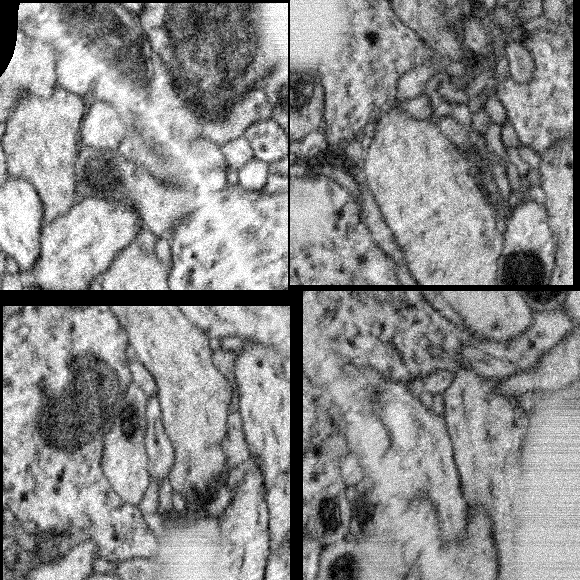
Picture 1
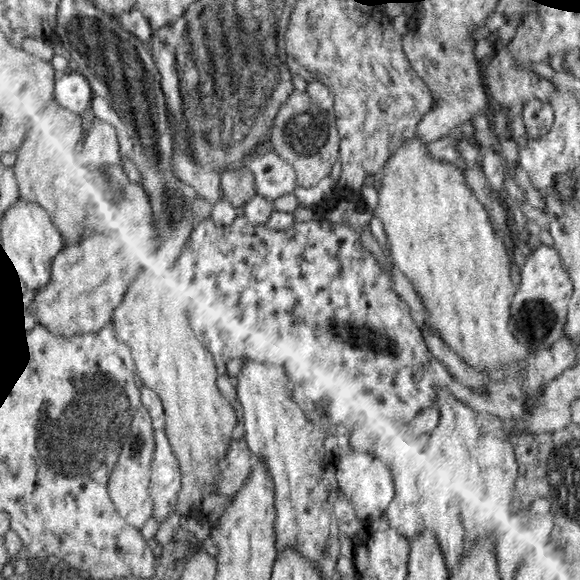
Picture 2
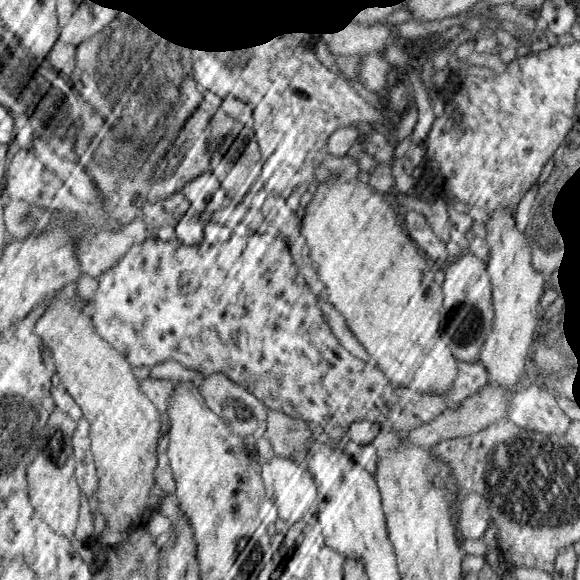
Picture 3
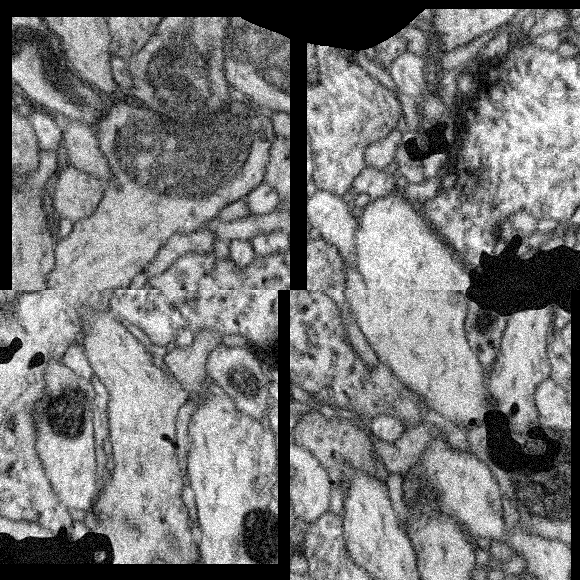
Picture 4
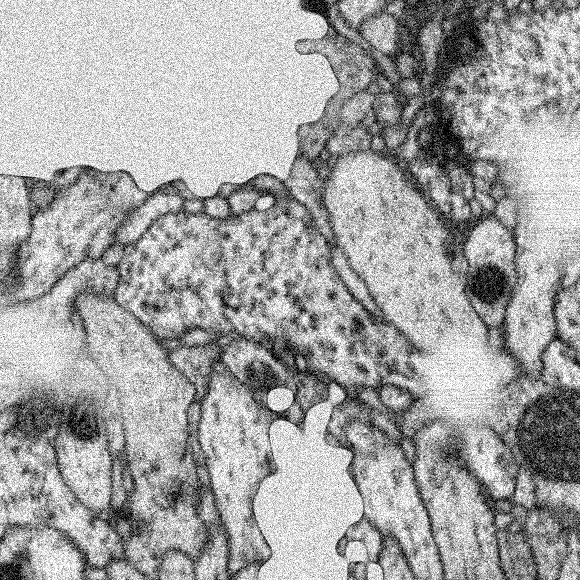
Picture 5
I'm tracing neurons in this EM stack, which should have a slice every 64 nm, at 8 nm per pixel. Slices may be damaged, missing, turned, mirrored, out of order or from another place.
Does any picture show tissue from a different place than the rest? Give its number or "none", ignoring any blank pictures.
none

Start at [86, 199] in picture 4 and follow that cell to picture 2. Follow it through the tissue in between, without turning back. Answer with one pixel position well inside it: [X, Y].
[99, 147]

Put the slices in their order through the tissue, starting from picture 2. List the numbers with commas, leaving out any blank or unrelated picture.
2, 1, 3, 5, 4

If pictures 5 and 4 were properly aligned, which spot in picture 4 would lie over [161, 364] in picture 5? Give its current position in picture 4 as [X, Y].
[150, 369]

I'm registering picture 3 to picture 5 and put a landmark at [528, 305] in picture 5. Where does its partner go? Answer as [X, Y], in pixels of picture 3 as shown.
[502, 347]

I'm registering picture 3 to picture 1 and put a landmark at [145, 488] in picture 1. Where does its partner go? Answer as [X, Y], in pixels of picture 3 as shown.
[76, 520]

